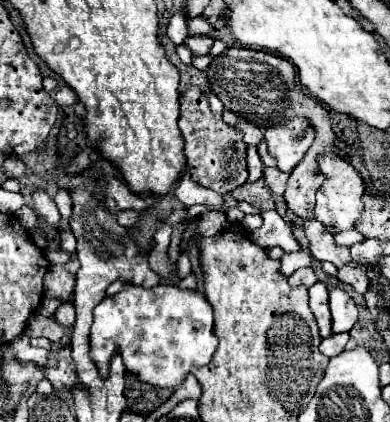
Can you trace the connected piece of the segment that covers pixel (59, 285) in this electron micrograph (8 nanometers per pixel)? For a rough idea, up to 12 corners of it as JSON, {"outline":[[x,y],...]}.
{"outline":[[78,258],[50,266],[44,296],[68,302],[74,292]]}

